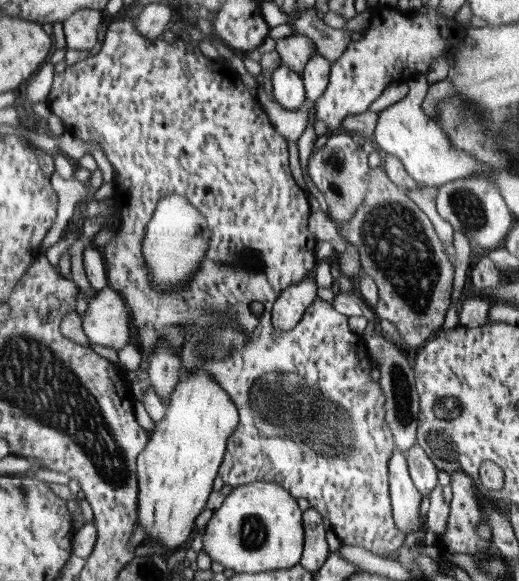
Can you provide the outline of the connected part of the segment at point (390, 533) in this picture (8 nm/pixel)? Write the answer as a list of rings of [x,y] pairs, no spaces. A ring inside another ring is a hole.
[[[128,18],[128,20],[122,20],[122,22],[109,22],[106,35],[102,41],[102,47],[96,55],[89,55],[84,60],[78,60],[77,63],[68,65],[62,73],[56,73],[52,90],[47,97],[46,103],[49,105],[52,113],[59,116],[68,132],[80,138],[84,142],[94,140],[101,144],[102,148],[110,164],[115,170],[114,185],[115,194],[112,196],[115,202],[118,204],[119,216],[116,225],[115,236],[112,240],[102,248],[102,254],[105,259],[105,265],[107,270],[107,286],[112,290],[115,290],[124,300],[126,308],[130,318],[132,318],[133,326],[138,332],[138,341],[133,343],[137,346],[142,354],[150,354],[157,346],[168,342],[170,346],[175,350],[177,357],[182,360],[182,371],[188,372],[188,370],[206,370],[212,374],[212,378],[219,382],[219,385],[231,396],[231,399],[237,404],[239,412],[239,423],[234,433],[228,437],[228,443],[226,443],[226,452],[221,462],[217,475],[222,478],[224,484],[236,488],[237,486],[248,484],[258,480],[258,474],[260,474],[260,444],[262,444],[262,438],[260,436],[268,436],[268,438],[278,438],[278,436],[290,436],[290,440],[296,442],[296,496],[297,498],[306,498],[309,502],[309,506],[316,508],[320,511],[320,514],[326,520],[330,520],[330,536],[338,537],[341,540],[342,545],[350,545],[354,547],[362,547],[366,550],[377,554],[384,558],[391,558],[391,554],[394,554],[404,542],[406,533],[399,531],[396,526],[392,507],[391,498],[389,493],[389,470],[388,461],[393,455],[394,436],[388,428],[388,424],[384,422],[386,416],[386,395],[382,394],[382,387],[380,381],[374,381],[370,378],[372,372],[372,364],[370,364],[369,352],[367,350],[366,340],[364,340],[357,333],[352,332],[349,326],[348,317],[338,313],[332,304],[327,301],[317,299],[312,302],[312,305],[306,309],[302,314],[302,319],[298,321],[298,325],[290,331],[282,331],[274,329],[271,324],[271,312],[273,305],[278,295],[288,286],[298,284],[302,282],[302,279],[306,277],[306,274],[317,266],[318,259],[314,253],[316,248],[317,238],[313,232],[310,232],[308,219],[310,216],[310,204],[308,203],[308,193],[305,193],[303,189],[298,186],[292,172],[290,171],[290,162],[288,161],[288,143],[286,139],[276,132],[274,126],[268,119],[266,110],[262,107],[262,103],[259,103],[258,98],[247,92],[247,88],[240,82],[240,76],[236,74],[234,70],[228,66],[226,62],[220,62],[217,59],[209,59],[203,55],[199,48],[193,47],[192,43],[185,42],[182,38],[177,37],[175,41],[167,42],[162,37],[155,39],[147,39],[144,35],[139,33],[139,30],[135,27],[135,20]],[[168,195],[180,195],[190,200],[190,202],[202,213],[208,220],[211,228],[211,239],[209,242],[209,249],[207,250],[205,259],[201,262],[199,269],[195,272],[193,278],[185,284],[185,286],[177,286],[177,288],[169,288],[169,290],[156,290],[151,284],[151,278],[149,277],[149,270],[146,266],[145,260],[142,256],[141,242],[145,235],[145,228],[153,212],[155,211],[158,201]],[[252,301],[258,301],[263,304],[264,311],[260,316],[255,316],[250,308]],[[218,332],[234,332],[236,336],[216,336]],[[259,340],[265,340],[270,344],[270,347],[266,348],[254,348],[254,360],[256,364],[266,364],[266,366],[256,366],[252,368],[254,364],[243,364],[242,354],[250,348],[246,348],[246,344],[250,342],[258,342]],[[336,402],[342,404],[348,414],[350,414],[350,420],[352,420],[352,426],[354,426],[354,432],[356,432],[356,442],[354,442],[354,448],[350,454],[346,456],[320,456],[318,452],[306,448],[304,444],[300,446],[300,442],[312,442],[312,432],[279,432],[280,430],[288,430],[286,424],[282,424],[282,418],[288,416],[288,420],[292,422],[290,426],[296,426],[298,430],[314,430],[314,432],[320,432],[322,430],[322,414],[336,414]],[[248,446],[254,446],[252,454],[248,454]]]

